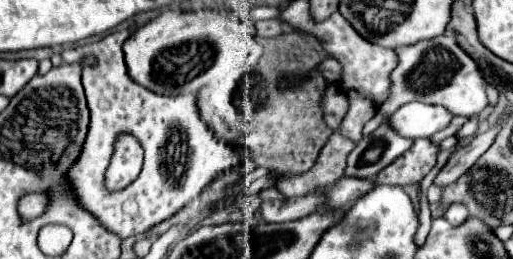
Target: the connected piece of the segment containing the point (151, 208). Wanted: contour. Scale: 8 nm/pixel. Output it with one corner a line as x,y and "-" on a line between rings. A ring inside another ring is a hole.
117,31
103,37
97,43
89,43
75,49
65,49
61,53
65,63
77,63
85,55
95,55
99,59
97,67
83,69
83,87
87,95
87,107
91,113
89,131
83,143
83,149
75,163
67,171
69,189
75,195
75,201
93,213
93,217
109,231
119,235
121,239
129,235
145,233
151,225
171,217
183,205
187,205
197,197
197,193
221,171
231,169
239,161
243,161
241,151
233,151
233,147
219,143
213,133
205,127
205,123
197,115
195,95
157,95
127,75
125,61
123,61
123,43
131,35
131,31
-
173,129
178,129
187,137
189,155
185,168
180,177
169,177
169,169
165,159
167,143
173,135
-
127,131
133,133
143,149
145,149
145,163
141,175
123,191
105,193
103,189
103,173
105,173
114,151
117,133

